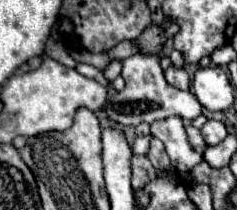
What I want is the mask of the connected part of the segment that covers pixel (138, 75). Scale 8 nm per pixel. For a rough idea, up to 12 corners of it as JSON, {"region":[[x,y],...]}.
{"region":[[157,55],[119,59],[125,89],[105,105],[121,125],[177,115],[201,105],[165,81]]}

